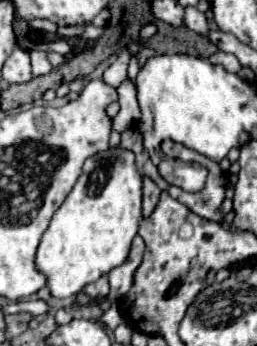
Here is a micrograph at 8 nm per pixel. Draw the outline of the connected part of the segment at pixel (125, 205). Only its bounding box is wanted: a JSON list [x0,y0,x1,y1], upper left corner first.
[36,149,142,299]

